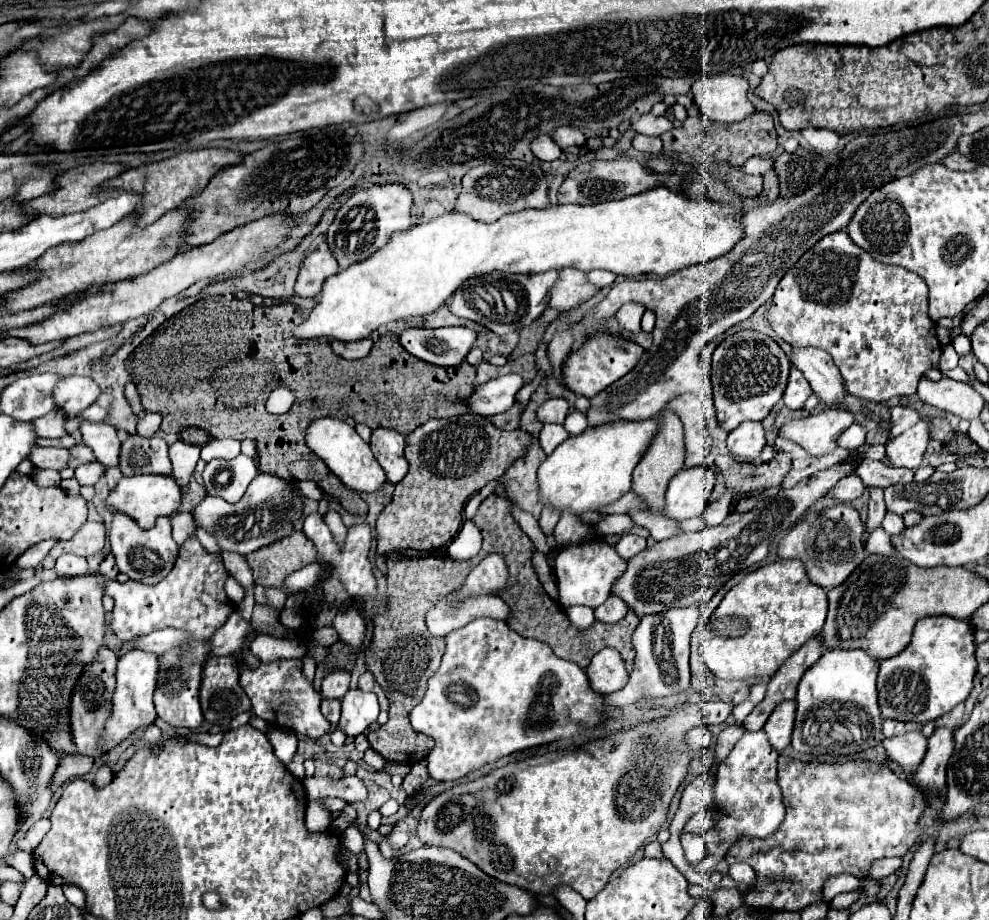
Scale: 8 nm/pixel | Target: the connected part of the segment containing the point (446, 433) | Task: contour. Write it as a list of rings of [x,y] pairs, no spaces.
[[[470,411],[450,419],[432,419],[426,425],[414,429],[406,437],[406,443],[406,459],[410,463],[410,469],[406,477],[396,485],[392,503],[380,513],[376,521],[378,553],[405,549],[430,551],[450,543],[462,529],[462,513],[468,499],[476,495],[486,483],[500,479],[516,459],[524,457],[532,443],[532,435],[522,429],[496,429],[496,425],[488,421],[488,417],[480,417],[478,413]]]

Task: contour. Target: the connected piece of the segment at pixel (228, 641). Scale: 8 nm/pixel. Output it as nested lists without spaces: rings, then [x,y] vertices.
[[[234,609],[228,621],[210,637],[210,655],[238,655],[246,637],[248,623]]]

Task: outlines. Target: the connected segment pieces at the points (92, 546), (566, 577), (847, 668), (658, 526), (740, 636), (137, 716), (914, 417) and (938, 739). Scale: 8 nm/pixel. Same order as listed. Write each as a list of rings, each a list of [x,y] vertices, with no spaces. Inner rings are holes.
[[[86,521],[72,539],[60,541],[60,543],[50,551],[50,557],[56,559],[56,557],[60,557],[62,553],[74,553],[74,555],[82,555],[82,557],[96,555],[96,553],[102,551],[104,541],[106,541],[104,523],[102,523],[102,521]]]
[[[596,537],[590,543],[560,549],[556,555],[556,583],[558,583],[558,603],[566,609],[572,605],[598,607],[608,595],[612,583],[626,571],[626,561],[618,557],[616,549],[604,539]]]
[[[826,649],[824,655],[804,673],[798,685],[796,695],[796,723],[792,735],[792,747],[796,751],[808,749],[804,741],[800,741],[800,725],[808,721],[808,713],[816,713],[816,709],[824,709],[824,705],[852,705],[852,709],[864,709],[868,713],[868,721],[872,721],[872,729],[876,729],[876,737],[882,735],[882,715],[878,709],[876,695],[876,675],[878,675],[878,659],[864,653],[864,649]]]
[[[638,511],[638,513],[632,513],[630,517],[636,521],[636,525],[646,527],[654,541],[664,541],[668,537],[674,537],[676,533],[684,533],[676,521],[664,515],[656,515],[652,511]]]
[[[780,559],[750,571],[732,587],[700,635],[700,655],[720,679],[772,677],[826,621],[826,591],[808,581],[804,563]]]
[[[132,649],[120,657],[118,673],[116,673],[118,683],[116,683],[116,691],[112,699],[112,717],[106,721],[106,731],[104,731],[104,741],[108,749],[112,745],[122,743],[134,729],[142,729],[154,723],[156,719],[154,691],[156,691],[158,673],[160,673],[160,655],[156,653]]]
[[[890,407],[890,419],[892,419],[892,431],[888,435],[888,440],[916,425],[920,421],[920,415],[916,411],[900,411],[900,407]]]
[[[936,727],[928,739],[928,751],[924,761],[914,771],[914,779],[932,791],[932,799],[946,787],[946,765],[952,757],[952,731],[950,727]]]

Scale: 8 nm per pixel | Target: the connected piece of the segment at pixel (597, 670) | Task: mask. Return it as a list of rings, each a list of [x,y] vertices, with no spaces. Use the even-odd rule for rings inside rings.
[[[612,647],[602,649],[600,653],[596,653],[592,657],[590,665],[586,667],[586,673],[592,683],[592,689],[602,695],[610,695],[610,693],[622,689],[628,681],[628,671],[626,671],[624,659]]]

